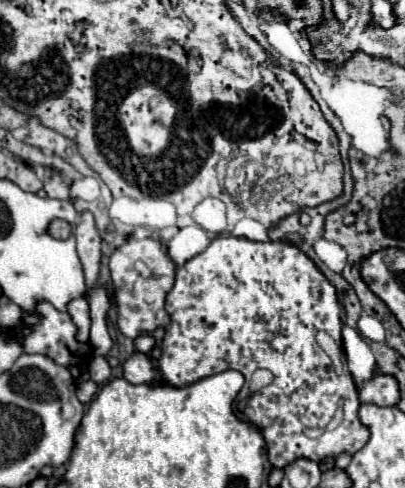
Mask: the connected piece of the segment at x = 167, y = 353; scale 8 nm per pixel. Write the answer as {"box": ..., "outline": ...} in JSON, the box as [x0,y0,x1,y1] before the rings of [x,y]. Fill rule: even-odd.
{"box":[161,235,369,469],"outline":[[[233,235],[215,237],[203,253],[177,269],[175,285],[167,293],[165,311],[169,313],[171,323],[161,341],[161,379],[171,387],[187,387],[227,369],[239,371],[245,377],[245,385],[233,401],[233,413],[261,431],[273,467],[285,469],[301,457],[323,463],[341,453],[355,455],[367,443],[369,431],[357,417],[359,393],[351,373],[345,369],[337,375],[329,355],[315,341],[317,331],[327,331],[335,343],[341,345],[343,305],[337,297],[337,289],[297,245],[287,241],[261,243]],[[255,369],[269,369],[275,379],[271,385],[251,395],[249,385]],[[339,405],[343,409],[341,421],[335,419]]]}

